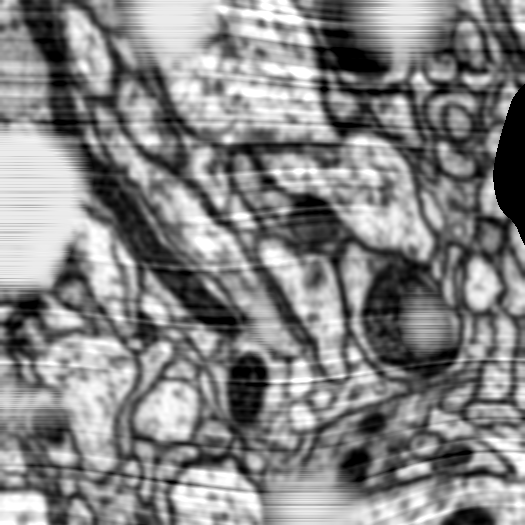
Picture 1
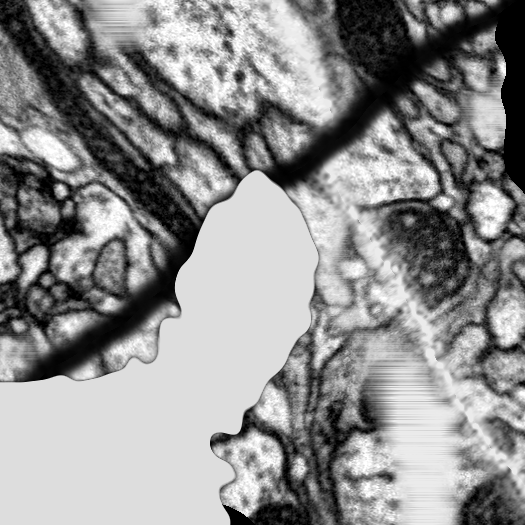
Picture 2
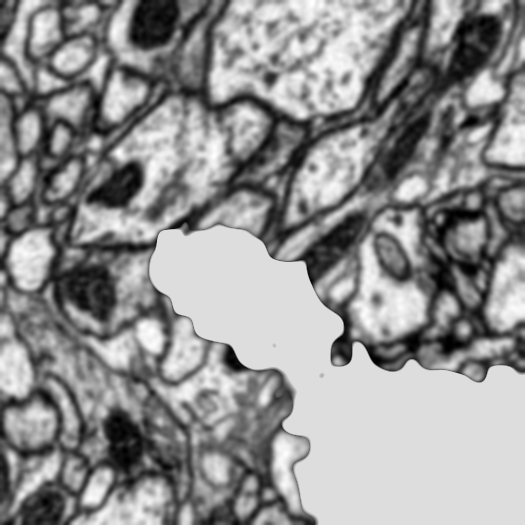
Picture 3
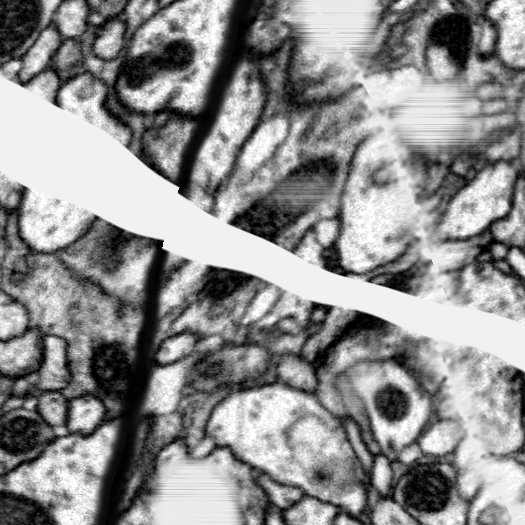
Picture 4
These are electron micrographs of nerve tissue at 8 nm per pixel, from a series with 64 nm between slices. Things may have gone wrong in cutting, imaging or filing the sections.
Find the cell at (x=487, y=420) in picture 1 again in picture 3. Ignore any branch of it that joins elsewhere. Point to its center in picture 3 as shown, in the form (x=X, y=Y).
(x=24, y=429)

